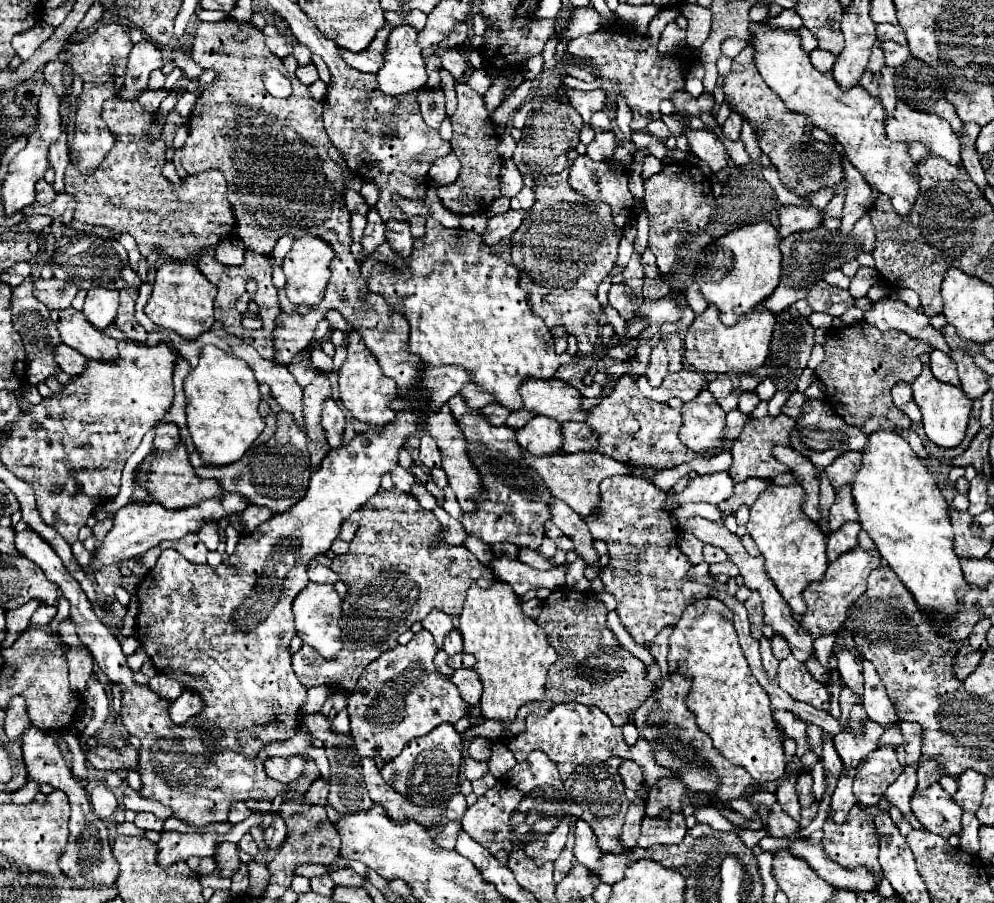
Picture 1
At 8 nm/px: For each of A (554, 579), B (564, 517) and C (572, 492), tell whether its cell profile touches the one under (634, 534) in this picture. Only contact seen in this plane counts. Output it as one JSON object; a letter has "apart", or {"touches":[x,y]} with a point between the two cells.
{"A":"apart","B":{"touches":[587,527]},"C":{"touches":[599,490]}}

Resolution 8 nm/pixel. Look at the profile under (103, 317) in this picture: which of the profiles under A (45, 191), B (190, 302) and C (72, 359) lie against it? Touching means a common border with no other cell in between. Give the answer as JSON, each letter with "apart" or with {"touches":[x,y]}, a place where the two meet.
{"A":"apart","B":"apart","C":"apart"}

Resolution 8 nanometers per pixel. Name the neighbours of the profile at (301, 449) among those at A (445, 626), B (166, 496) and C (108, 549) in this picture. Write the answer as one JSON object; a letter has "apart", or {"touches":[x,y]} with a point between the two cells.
{"A":"apart","B":{"touches":[209,478]},"C":{"touches":[240,494]}}

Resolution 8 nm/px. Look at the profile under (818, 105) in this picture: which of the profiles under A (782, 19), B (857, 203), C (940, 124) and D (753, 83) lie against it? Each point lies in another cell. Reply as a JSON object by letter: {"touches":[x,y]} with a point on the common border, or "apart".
{"A":{"touches":[777,28]},"B":{"touches":[858,171]},"C":{"touches":[891,138]},"D":{"touches":[770,87]}}

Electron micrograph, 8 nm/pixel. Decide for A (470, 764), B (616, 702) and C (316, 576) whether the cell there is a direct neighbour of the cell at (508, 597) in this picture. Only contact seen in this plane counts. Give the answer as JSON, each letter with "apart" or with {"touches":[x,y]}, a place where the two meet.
{"A":"apart","B":{"touches":[546,673]},"C":"apart"}

